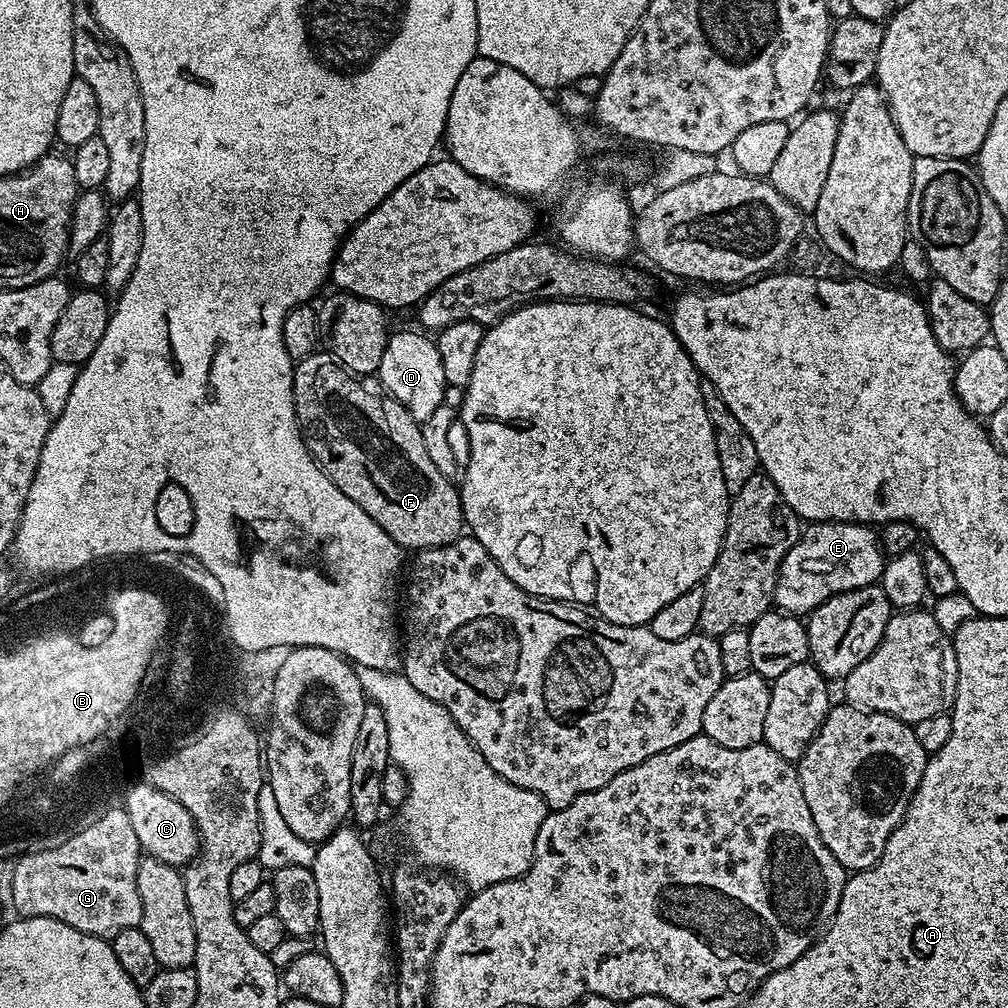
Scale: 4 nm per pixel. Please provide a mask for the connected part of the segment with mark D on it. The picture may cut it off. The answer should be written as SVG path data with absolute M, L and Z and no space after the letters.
M393 331L389 335L386 350L382 350L378 379L385 392L407 410L409 421L422 422L445 403L444 392L446 393L448 383L442 370L442 358L438 355L435 339L423 331L415 331Z

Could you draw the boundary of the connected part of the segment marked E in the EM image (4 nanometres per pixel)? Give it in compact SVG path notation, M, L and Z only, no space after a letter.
M841 520L809 523L801 531L799 540L788 551L778 570L775 607L789 614L811 614L819 604L826 602L832 596L842 594L846 590L858 590L862 586L877 583L884 569L885 559L886 553L880 546L879 535L867 524L851 524Z

